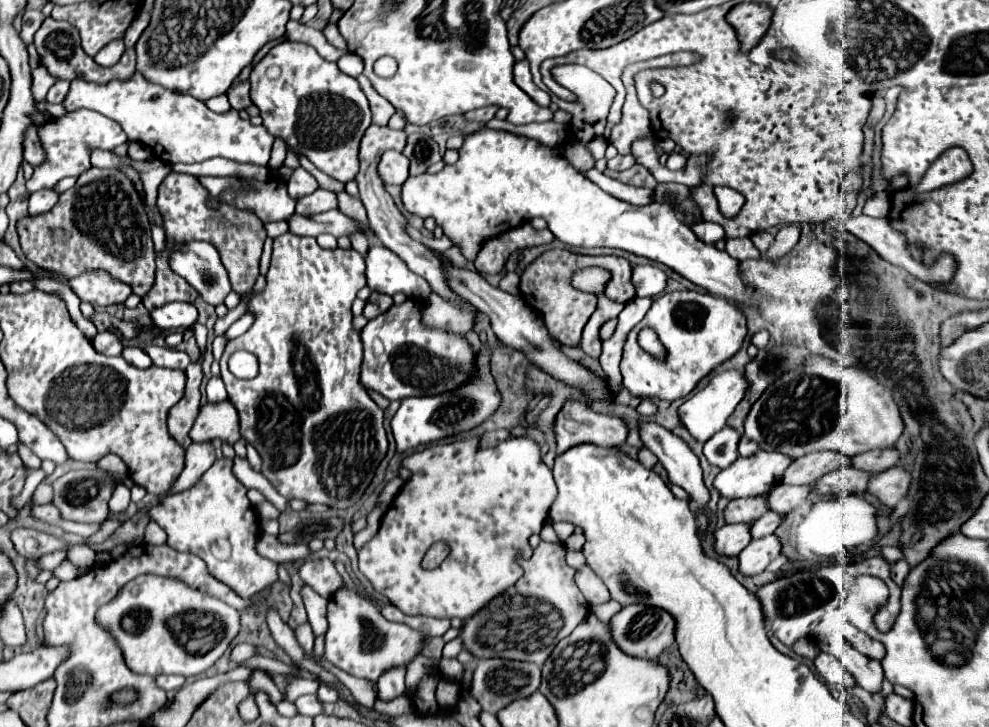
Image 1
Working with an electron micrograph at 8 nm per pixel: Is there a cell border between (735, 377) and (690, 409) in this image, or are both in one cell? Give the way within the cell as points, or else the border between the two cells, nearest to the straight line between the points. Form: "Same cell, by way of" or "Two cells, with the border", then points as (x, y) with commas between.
Same cell, by way of (691, 409)

